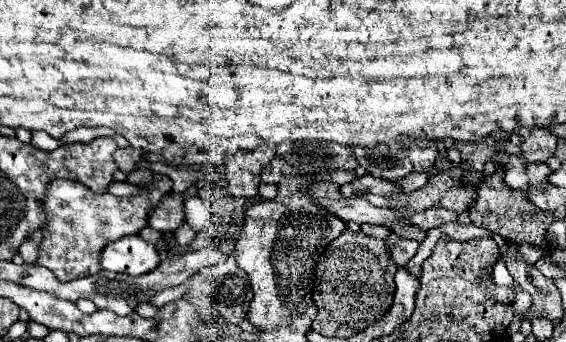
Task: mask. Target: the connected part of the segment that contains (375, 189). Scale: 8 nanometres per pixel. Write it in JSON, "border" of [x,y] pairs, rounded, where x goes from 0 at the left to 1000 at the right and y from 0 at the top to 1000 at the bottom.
{"border":[[[641,512],[634,523],[627,523],[620,541],[606,541],[602,547],[602,564],[610,576],[624,570],[624,564],[659,564],[659,570],[698,570],[698,564],[708,564],[708,547],[701,535],[691,535],[691,529],[677,529],[677,523],[666,523],[659,512]]]}

